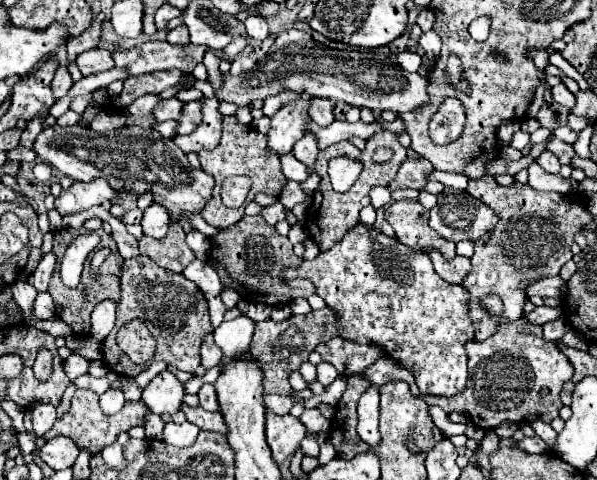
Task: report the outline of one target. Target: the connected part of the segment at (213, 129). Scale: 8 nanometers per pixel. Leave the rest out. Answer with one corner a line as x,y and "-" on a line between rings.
201,98
203,102
203,122
201,128
187,136
177,136
173,142
185,152
201,152
201,150
215,150
221,142
223,130
223,114
219,112
217,98

